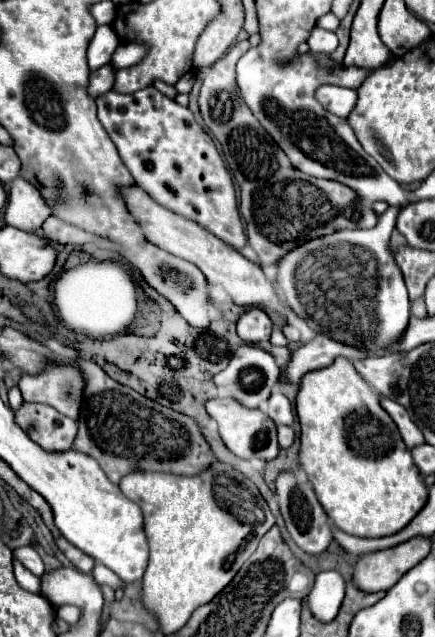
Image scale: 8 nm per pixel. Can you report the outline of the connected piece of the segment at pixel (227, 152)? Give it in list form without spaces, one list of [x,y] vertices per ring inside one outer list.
[[[248,40],[236,42],[224,58],[212,66],[198,68],[196,74],[202,76],[198,104],[204,124],[222,144],[226,162],[240,186],[240,214],[248,222],[248,240],[260,258],[260,264],[274,266],[282,256],[286,256],[286,252],[292,252],[306,240],[326,236],[336,230],[374,228],[378,214],[370,204],[366,204],[352,188],[346,188],[336,180],[320,180],[298,172],[244,104],[236,86],[236,62],[248,48]]]

